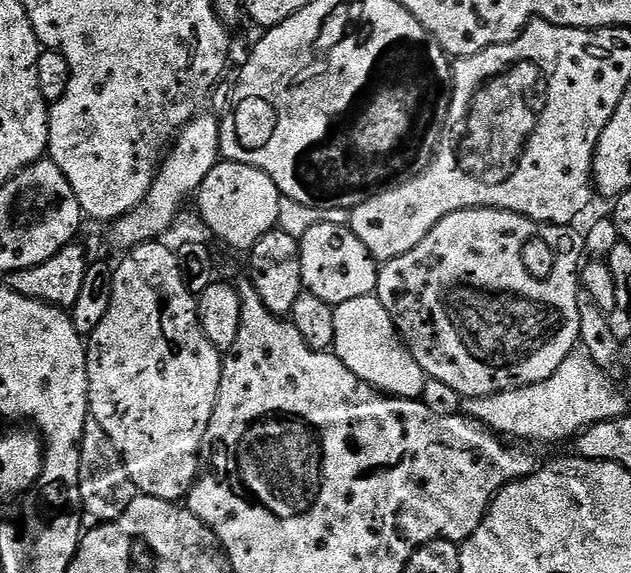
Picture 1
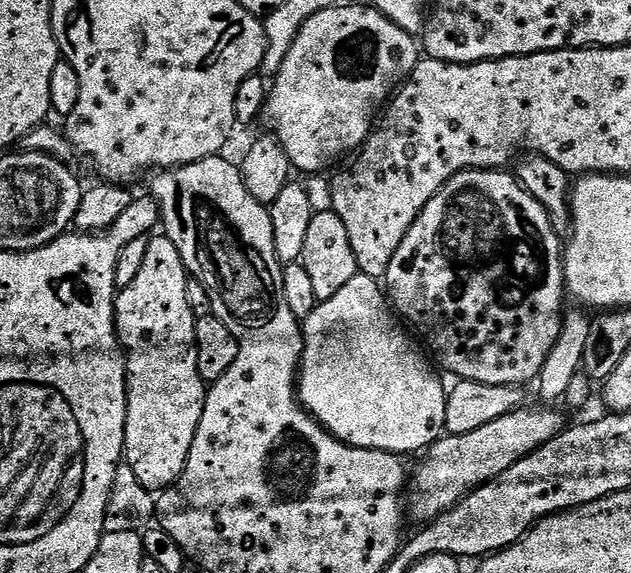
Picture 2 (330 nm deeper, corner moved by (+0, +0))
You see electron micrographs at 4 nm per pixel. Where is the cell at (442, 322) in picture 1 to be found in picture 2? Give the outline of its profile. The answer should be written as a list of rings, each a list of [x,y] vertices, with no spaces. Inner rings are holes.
[[[470,168],[467,172],[460,172],[454,178],[450,178],[450,182],[446,182],[446,186],[442,186],[442,190],[438,190],[438,194],[430,198],[430,202],[426,202],[414,226],[410,226],[410,230],[402,238],[402,246],[398,246],[394,254],[394,262],[390,262],[390,270],[386,277],[386,295],[391,307],[405,321],[408,319],[412,323],[411,331],[423,341],[427,351],[434,357],[435,363],[444,372],[448,371],[452,378],[482,382],[486,386],[510,386],[511,384],[528,386],[539,376],[546,362],[546,354],[550,354],[554,342],[558,342],[560,326],[564,323],[566,289],[562,240],[556,235],[546,210],[542,210],[540,203],[520,185],[520,181],[511,171],[498,168]]]

